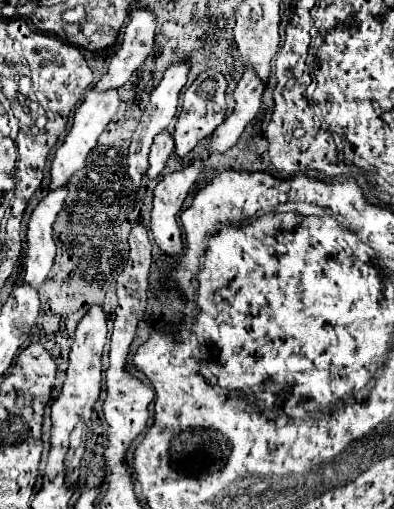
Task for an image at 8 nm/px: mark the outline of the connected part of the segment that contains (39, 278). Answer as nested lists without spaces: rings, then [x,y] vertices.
[[[67,186],[49,190],[47,196],[37,204],[31,214],[27,230],[27,252],[25,252],[25,282],[31,286],[43,286],[55,258],[55,242],[51,236],[53,222],[63,208]]]

